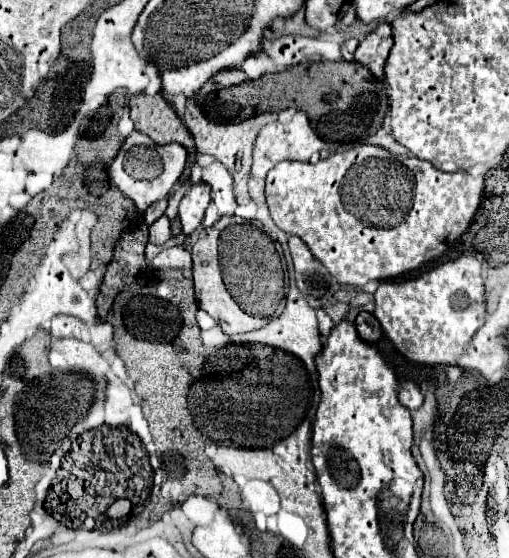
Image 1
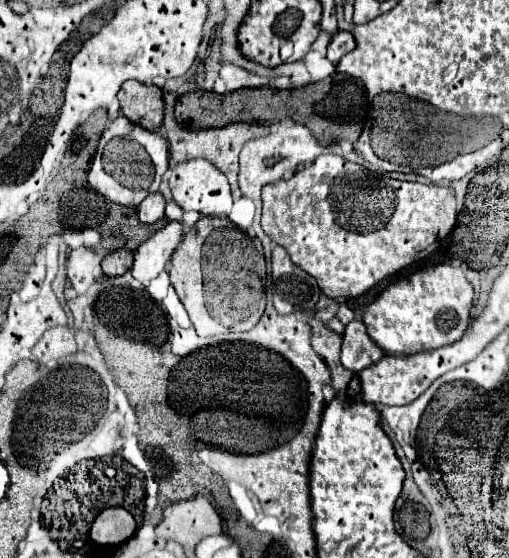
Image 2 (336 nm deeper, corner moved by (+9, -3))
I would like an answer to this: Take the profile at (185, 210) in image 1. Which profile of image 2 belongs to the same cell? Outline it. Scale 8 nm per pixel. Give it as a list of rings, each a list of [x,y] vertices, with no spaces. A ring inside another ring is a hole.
[[[168,223],[164,229],[156,231],[150,239],[142,241],[134,251],[132,277],[142,285],[150,283],[160,271],[164,271],[174,249],[182,241],[182,223]]]

